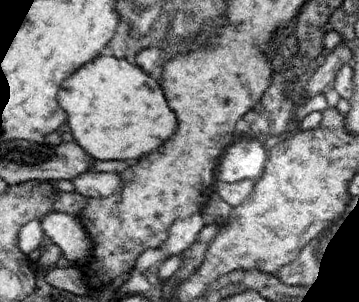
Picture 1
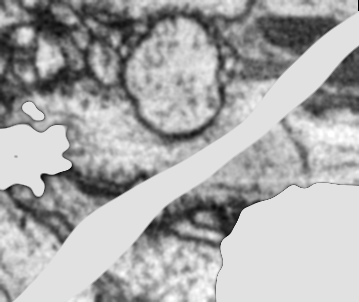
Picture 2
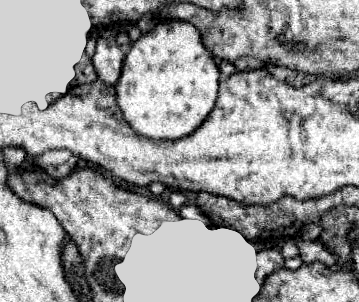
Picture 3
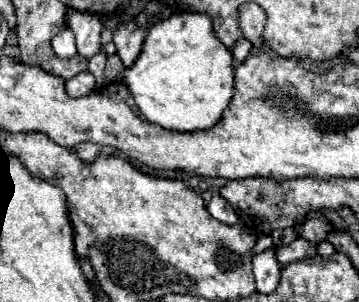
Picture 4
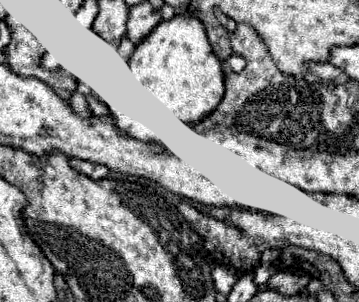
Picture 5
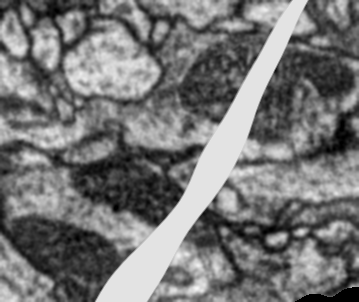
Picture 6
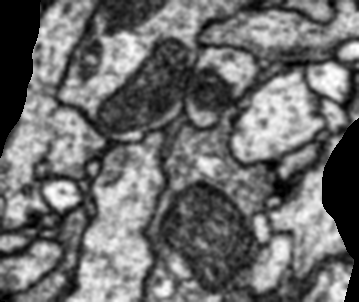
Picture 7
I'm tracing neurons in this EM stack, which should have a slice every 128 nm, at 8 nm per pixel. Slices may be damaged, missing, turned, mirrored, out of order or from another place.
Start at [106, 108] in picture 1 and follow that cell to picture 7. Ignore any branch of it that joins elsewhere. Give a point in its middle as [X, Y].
[281, 115]

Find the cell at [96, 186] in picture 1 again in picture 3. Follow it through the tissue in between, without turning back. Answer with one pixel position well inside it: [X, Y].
[108, 60]

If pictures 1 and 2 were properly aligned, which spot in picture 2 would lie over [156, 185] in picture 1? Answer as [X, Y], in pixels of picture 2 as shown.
[130, 136]

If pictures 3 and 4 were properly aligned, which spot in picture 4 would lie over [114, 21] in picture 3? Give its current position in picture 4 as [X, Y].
[137, 15]

